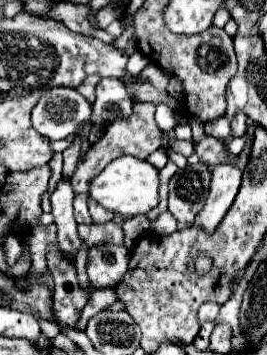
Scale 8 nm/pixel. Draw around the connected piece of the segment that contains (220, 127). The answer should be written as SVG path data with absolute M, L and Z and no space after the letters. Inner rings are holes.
M223 116L223 118L217 118L213 122L207 122L205 124L205 134L213 136L213 138L219 138L219 140L229 140L233 136L233 130L231 130L229 120Z

